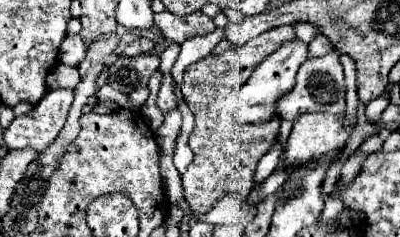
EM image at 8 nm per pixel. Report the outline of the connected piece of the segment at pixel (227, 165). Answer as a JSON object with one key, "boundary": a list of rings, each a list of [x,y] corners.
{"boundary":[[[282,25],[278,29],[270,29],[250,39],[248,45],[232,47],[218,57],[208,55],[186,69],[182,95],[186,105],[194,113],[196,127],[188,139],[188,145],[194,151],[194,161],[188,165],[184,173],[184,197],[196,215],[208,213],[216,205],[216,201],[228,193],[234,193],[238,199],[248,197],[254,185],[256,165],[260,157],[276,143],[280,123],[274,121],[274,125],[238,125],[226,107],[226,97],[234,97],[240,91],[240,87],[248,81],[250,73],[268,55],[272,55],[282,43],[294,39],[294,27]]]}

